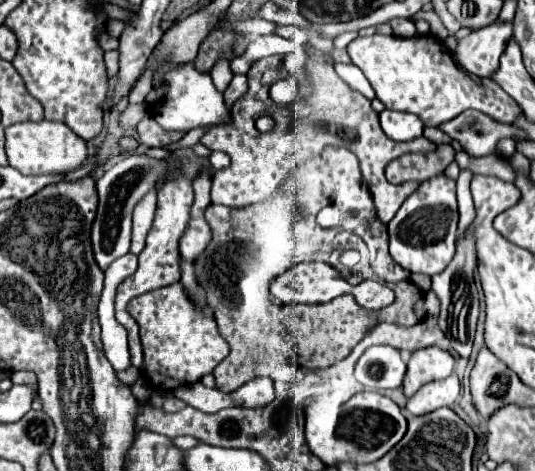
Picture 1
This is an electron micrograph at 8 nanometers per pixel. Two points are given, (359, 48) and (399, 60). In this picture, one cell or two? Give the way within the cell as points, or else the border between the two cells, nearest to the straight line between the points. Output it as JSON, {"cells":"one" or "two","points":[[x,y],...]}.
{"cells":"one","points":[[380,51]]}

